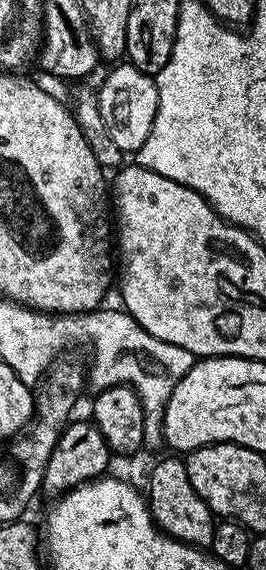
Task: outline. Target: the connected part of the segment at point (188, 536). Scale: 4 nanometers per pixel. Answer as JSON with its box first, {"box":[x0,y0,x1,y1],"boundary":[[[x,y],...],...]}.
{"box":[147,458,218,548],"boundary":[[[173,458],[177,459],[159,460],[149,471],[147,502],[149,512],[153,515],[153,522],[166,535],[181,543],[187,543],[190,547],[212,548],[218,520],[207,505],[207,501],[203,501],[203,497],[199,497],[199,493],[195,493],[195,485],[191,485],[191,477],[187,477],[184,458]]]}

